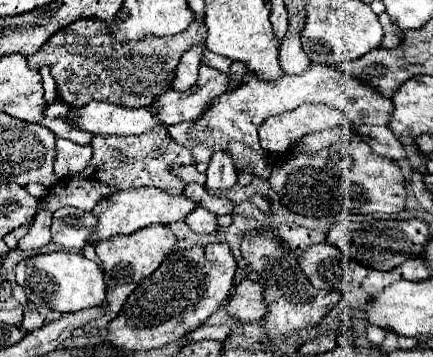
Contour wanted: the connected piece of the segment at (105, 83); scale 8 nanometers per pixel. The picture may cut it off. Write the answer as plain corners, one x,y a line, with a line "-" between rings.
204,17
199,20
199,23
193,23
183,33
169,35
169,37
149,35
149,37
139,39
139,41
115,41
115,37
113,37
113,33
109,31
109,25
107,25
109,21
103,21
103,19
77,19
71,25
67,25
65,29
59,29
57,33
53,33
47,39
47,43
37,53
29,55
27,59
29,59
31,69
39,69
45,63
51,65
51,77
57,83
59,97
69,107
83,107
83,105
87,105
91,101
105,101
105,103
137,109
137,107
151,105
161,93
165,93
167,89
173,89
171,83
175,79
175,71
177,71
177,65
179,65
183,53
191,45
205,39
203,19

